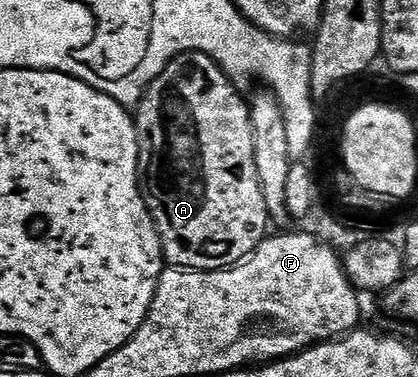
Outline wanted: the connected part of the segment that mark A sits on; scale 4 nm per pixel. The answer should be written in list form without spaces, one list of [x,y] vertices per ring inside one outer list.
[[[183,53],[166,66],[162,75],[154,79],[154,83],[150,83],[140,104],[135,106],[134,120],[140,144],[140,193],[144,196],[146,207],[156,225],[164,259],[169,266],[193,271],[227,269],[251,257],[252,252],[269,236],[270,222],[266,211],[266,199],[262,199],[262,183],[258,183],[258,167],[254,164],[254,131],[250,119],[250,105],[246,97],[239,92],[243,93],[236,82],[224,74],[224,70],[214,59],[210,59],[205,53]]]

